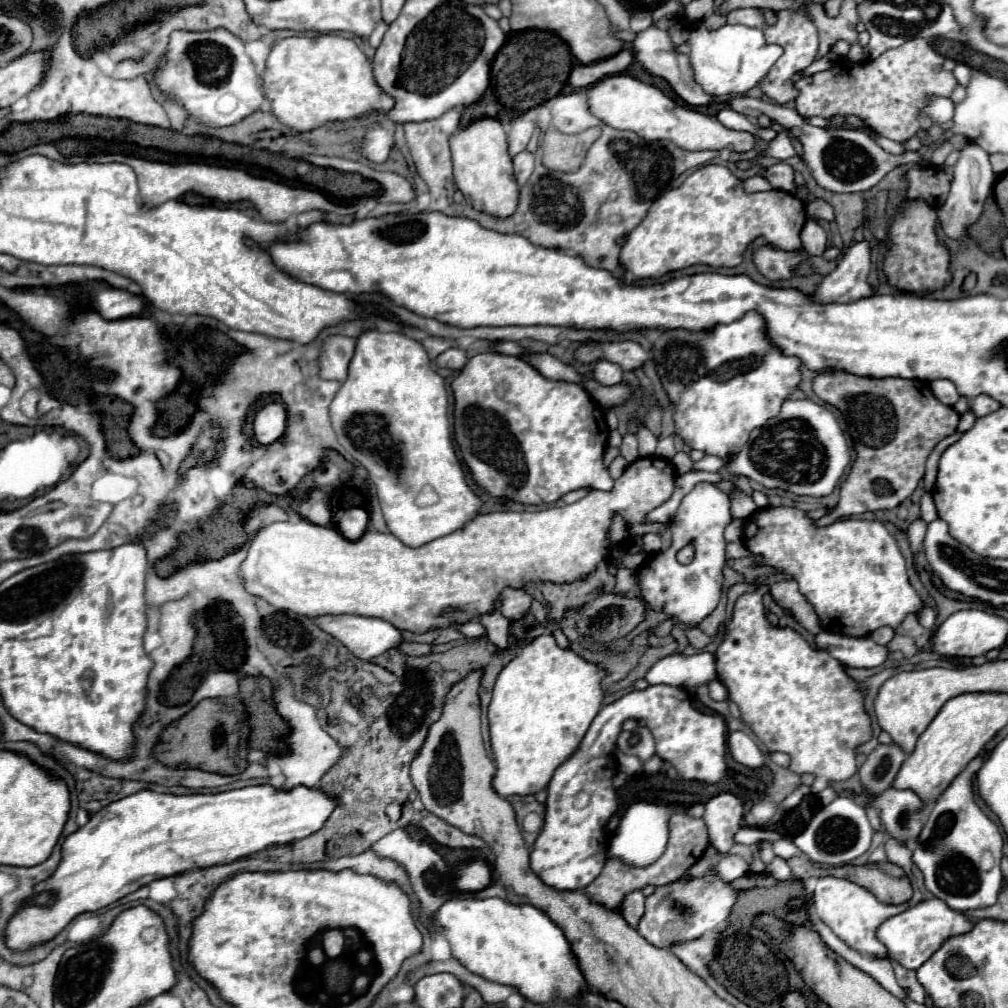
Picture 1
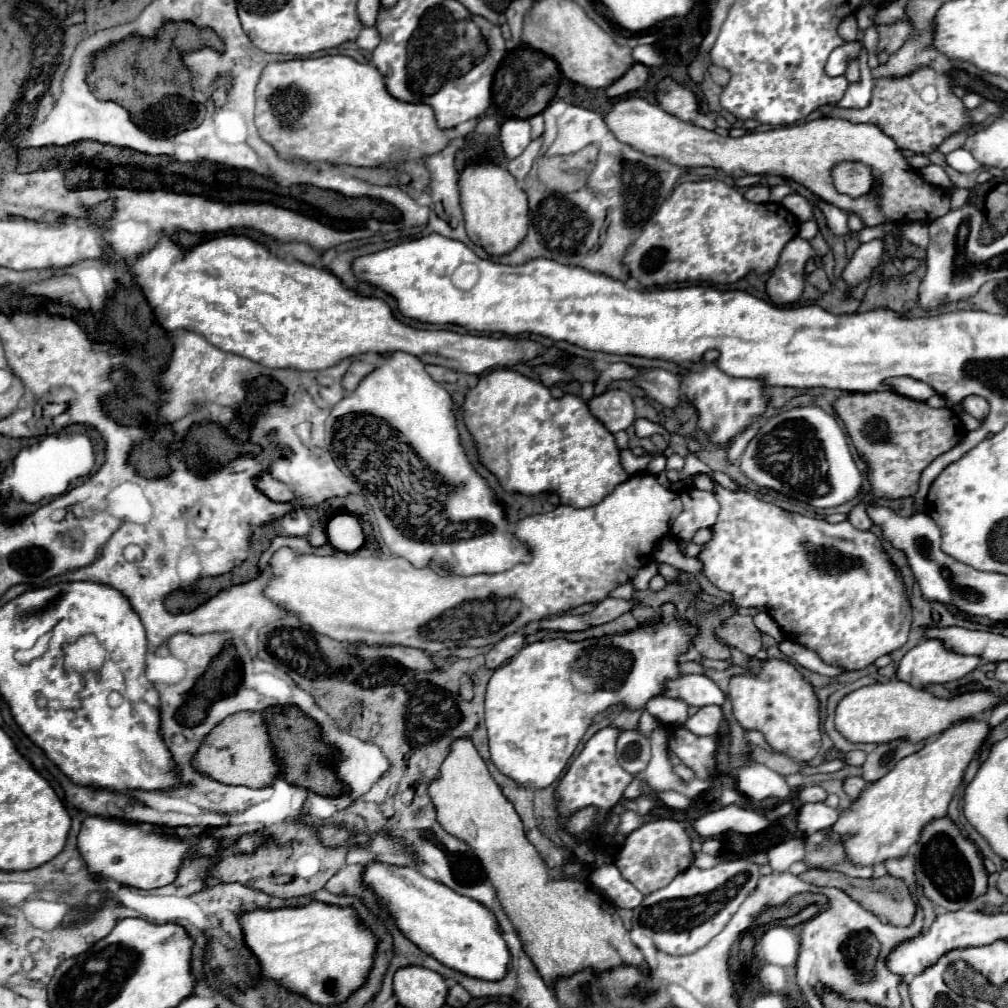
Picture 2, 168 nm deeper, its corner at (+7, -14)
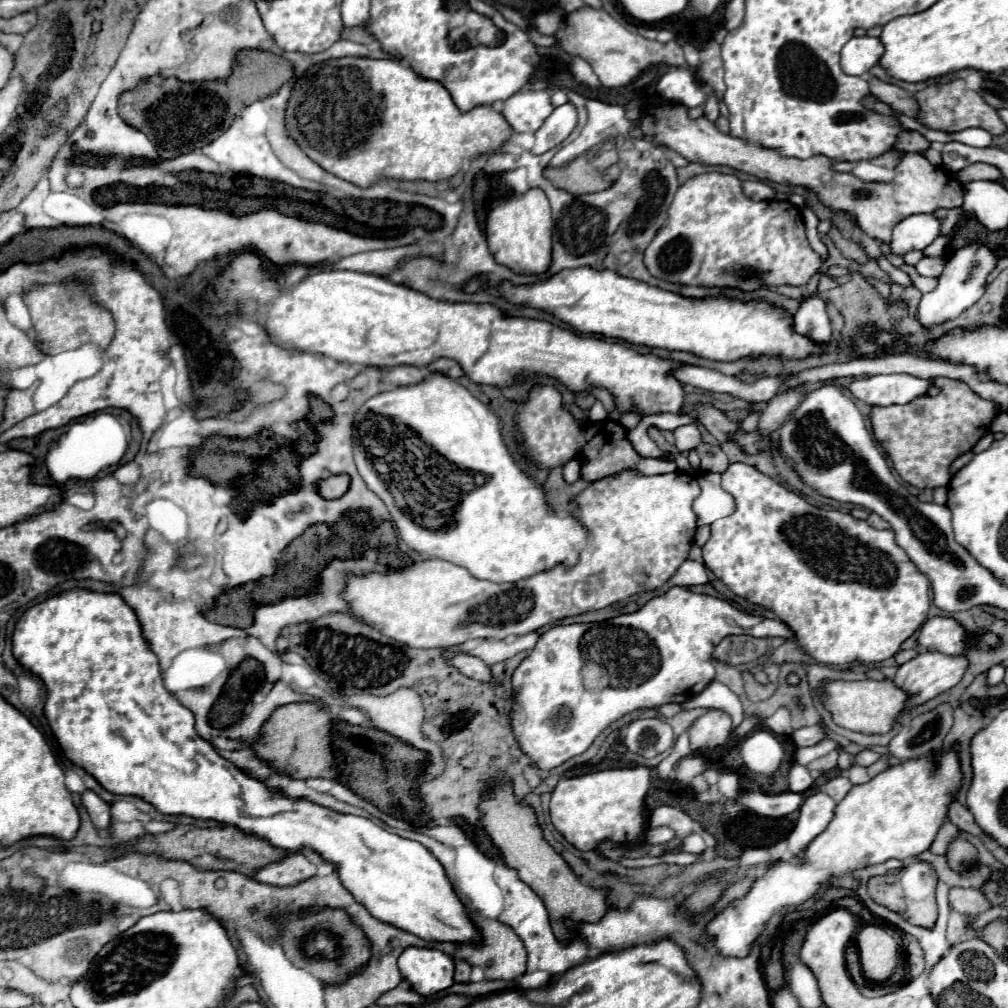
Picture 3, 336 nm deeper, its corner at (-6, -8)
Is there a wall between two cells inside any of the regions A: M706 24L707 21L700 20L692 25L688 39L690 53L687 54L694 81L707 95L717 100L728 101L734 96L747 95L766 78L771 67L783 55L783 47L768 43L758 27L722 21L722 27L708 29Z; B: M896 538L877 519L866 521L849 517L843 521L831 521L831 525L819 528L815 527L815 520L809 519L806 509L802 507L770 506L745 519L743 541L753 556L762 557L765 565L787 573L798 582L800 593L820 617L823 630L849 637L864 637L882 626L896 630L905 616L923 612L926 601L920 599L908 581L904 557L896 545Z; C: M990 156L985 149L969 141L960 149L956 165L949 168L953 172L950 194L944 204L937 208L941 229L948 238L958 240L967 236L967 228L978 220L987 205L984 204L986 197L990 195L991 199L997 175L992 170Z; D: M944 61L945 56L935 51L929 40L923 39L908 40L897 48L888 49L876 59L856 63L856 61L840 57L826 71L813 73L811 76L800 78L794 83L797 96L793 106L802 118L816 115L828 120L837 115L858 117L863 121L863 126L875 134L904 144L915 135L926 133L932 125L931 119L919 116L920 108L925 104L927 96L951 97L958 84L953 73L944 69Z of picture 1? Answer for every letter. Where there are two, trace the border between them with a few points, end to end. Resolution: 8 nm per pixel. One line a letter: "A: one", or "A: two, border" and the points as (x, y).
A: one
B: one
C: one
D: one

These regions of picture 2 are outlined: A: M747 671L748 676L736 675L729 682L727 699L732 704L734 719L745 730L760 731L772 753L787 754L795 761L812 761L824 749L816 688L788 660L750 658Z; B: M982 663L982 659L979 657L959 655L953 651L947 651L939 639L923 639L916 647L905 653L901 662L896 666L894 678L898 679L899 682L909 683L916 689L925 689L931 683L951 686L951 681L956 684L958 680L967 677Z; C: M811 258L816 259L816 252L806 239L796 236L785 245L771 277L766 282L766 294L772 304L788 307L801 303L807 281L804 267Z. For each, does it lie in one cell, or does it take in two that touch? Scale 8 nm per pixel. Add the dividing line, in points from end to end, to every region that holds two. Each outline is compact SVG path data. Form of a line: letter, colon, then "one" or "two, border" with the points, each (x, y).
A: one
B: one
C: one

